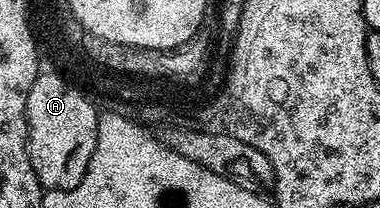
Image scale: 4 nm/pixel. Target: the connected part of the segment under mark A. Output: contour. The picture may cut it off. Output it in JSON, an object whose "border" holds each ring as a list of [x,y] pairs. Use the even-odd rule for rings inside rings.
{"border":[[[38,73],[35,84],[31,84],[31,92],[27,92],[27,108],[25,115],[27,116],[27,124],[29,125],[29,159],[31,160],[31,168],[35,168],[35,176],[39,180],[42,191],[47,190],[70,190],[75,188],[83,180],[83,176],[87,172],[87,168],[91,164],[91,156],[97,147],[97,115],[98,107],[93,107],[93,102],[81,90],[76,90],[71,83],[65,78],[60,78],[60,73],[51,74]]]}

